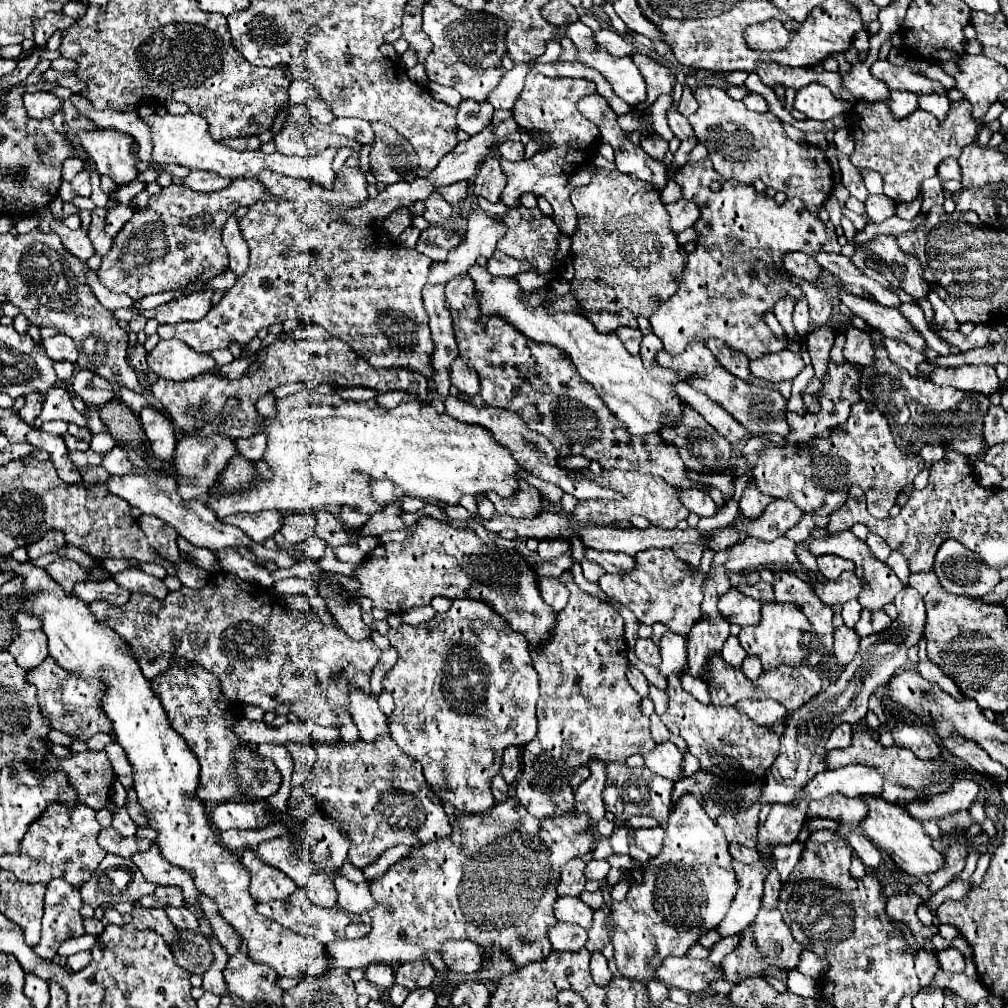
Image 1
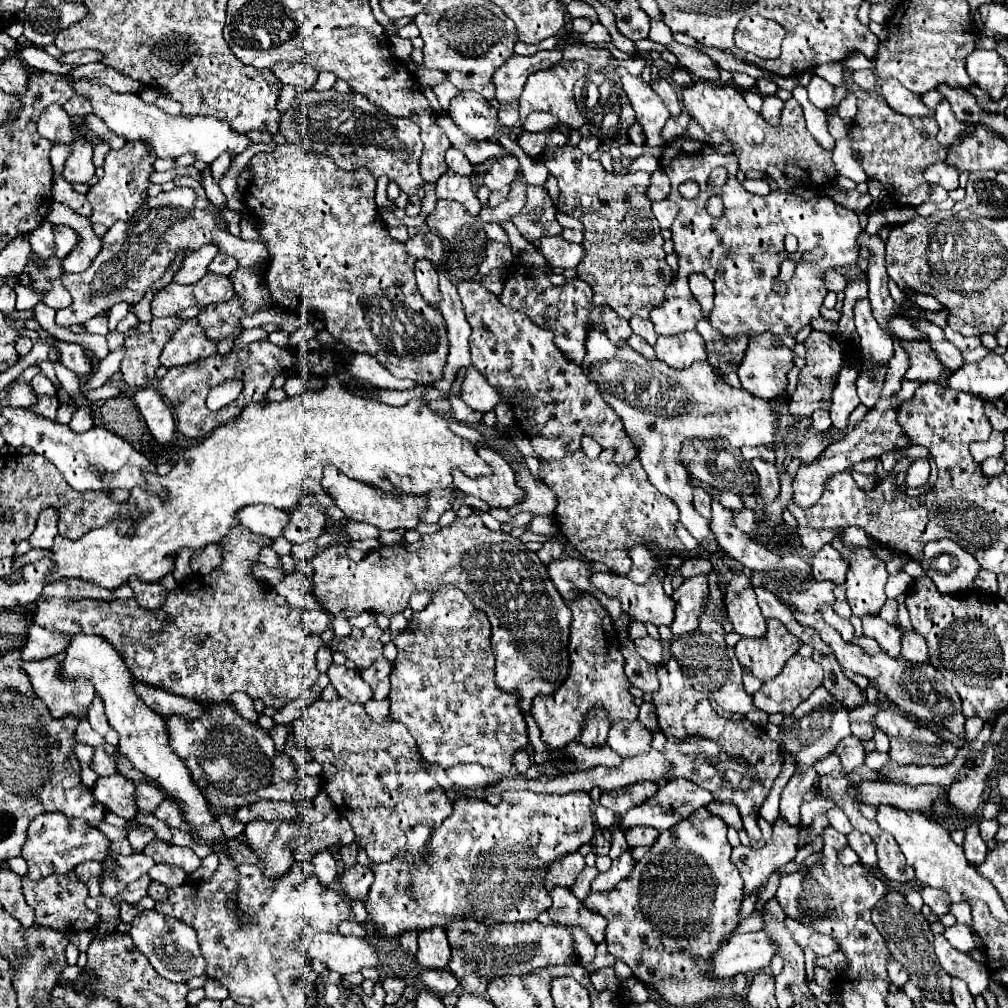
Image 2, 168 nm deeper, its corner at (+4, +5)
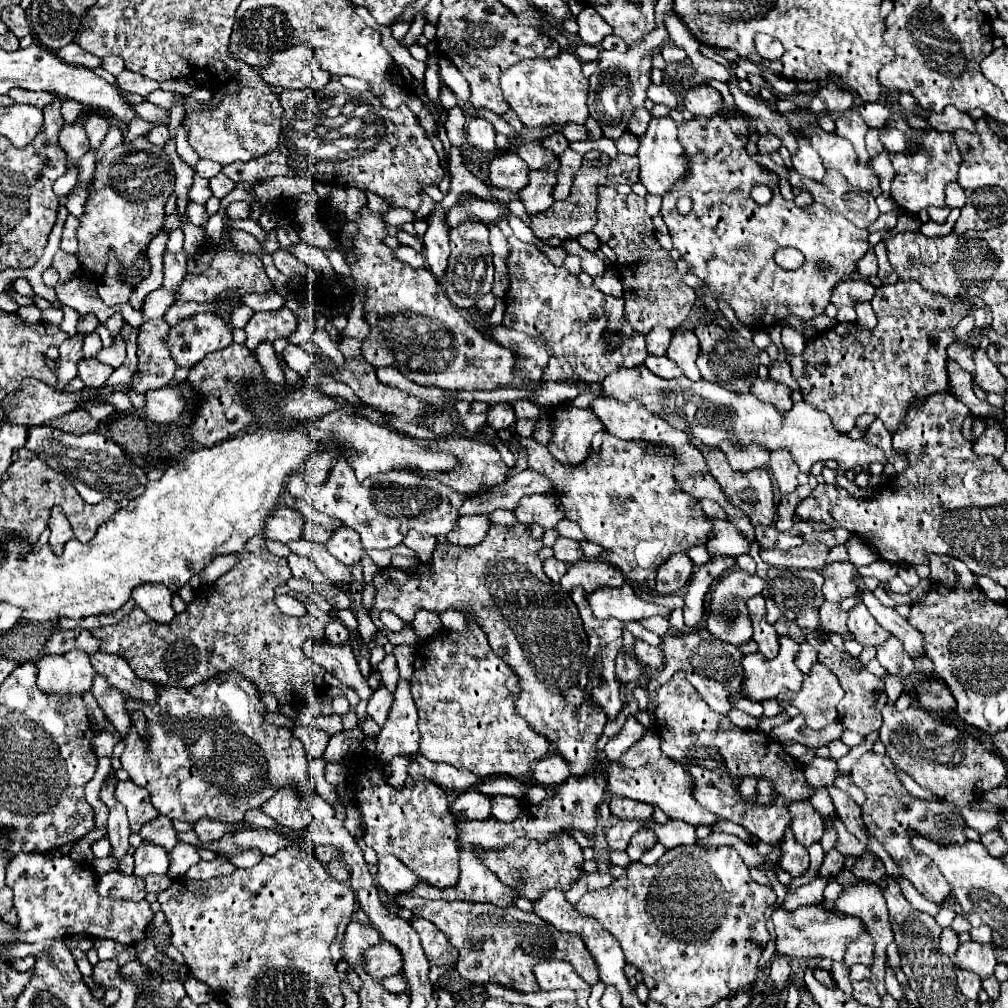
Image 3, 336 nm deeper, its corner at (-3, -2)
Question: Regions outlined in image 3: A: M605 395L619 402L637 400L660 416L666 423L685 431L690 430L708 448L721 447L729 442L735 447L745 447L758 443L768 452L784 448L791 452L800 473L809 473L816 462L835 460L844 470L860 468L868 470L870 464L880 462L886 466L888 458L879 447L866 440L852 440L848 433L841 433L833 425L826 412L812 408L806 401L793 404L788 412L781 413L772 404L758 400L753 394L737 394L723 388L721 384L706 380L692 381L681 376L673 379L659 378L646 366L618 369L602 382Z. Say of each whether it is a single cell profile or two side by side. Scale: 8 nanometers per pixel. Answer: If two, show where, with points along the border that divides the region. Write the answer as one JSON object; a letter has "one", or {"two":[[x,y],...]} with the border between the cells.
{"A":"one"}

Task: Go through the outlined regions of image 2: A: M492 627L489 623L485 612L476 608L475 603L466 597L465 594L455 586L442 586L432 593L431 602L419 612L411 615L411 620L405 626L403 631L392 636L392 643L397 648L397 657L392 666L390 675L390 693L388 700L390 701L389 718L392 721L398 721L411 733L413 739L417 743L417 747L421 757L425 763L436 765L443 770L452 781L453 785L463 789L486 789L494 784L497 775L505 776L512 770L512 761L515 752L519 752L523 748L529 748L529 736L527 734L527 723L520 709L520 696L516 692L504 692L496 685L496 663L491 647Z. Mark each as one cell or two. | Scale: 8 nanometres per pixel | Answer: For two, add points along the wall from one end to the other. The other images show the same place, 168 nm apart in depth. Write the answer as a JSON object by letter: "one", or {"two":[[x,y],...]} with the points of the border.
{"A":{"two":[[446,770],[455,764],[477,763],[487,766],[496,775]]}}

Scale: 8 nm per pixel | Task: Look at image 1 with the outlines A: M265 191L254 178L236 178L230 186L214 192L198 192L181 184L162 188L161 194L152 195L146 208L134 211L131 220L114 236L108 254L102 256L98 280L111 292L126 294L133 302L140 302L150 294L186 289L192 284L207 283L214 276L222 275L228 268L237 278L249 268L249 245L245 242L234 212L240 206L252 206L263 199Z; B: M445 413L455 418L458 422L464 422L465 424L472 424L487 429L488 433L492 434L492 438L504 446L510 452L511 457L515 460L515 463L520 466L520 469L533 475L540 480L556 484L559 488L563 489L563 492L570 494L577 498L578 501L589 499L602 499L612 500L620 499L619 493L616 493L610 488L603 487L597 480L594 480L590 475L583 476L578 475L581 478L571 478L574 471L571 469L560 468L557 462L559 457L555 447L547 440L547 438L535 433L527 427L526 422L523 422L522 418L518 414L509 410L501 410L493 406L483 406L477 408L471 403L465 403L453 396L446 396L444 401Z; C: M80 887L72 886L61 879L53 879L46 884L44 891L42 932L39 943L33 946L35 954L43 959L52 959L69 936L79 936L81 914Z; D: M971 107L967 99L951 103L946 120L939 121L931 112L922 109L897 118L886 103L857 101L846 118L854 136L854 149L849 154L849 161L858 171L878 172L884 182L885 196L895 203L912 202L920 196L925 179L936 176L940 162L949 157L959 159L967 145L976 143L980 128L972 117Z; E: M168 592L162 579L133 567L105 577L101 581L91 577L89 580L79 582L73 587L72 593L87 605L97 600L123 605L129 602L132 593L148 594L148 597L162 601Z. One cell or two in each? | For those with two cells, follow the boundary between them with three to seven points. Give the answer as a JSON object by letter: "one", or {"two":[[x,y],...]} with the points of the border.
{"A":{"two":[[233,215],[226,220],[221,230],[222,244],[227,252],[228,267]]},"B":"one","C":"one","D":"one","E":{"two":[[111,576],[113,580],[131,593]]}}

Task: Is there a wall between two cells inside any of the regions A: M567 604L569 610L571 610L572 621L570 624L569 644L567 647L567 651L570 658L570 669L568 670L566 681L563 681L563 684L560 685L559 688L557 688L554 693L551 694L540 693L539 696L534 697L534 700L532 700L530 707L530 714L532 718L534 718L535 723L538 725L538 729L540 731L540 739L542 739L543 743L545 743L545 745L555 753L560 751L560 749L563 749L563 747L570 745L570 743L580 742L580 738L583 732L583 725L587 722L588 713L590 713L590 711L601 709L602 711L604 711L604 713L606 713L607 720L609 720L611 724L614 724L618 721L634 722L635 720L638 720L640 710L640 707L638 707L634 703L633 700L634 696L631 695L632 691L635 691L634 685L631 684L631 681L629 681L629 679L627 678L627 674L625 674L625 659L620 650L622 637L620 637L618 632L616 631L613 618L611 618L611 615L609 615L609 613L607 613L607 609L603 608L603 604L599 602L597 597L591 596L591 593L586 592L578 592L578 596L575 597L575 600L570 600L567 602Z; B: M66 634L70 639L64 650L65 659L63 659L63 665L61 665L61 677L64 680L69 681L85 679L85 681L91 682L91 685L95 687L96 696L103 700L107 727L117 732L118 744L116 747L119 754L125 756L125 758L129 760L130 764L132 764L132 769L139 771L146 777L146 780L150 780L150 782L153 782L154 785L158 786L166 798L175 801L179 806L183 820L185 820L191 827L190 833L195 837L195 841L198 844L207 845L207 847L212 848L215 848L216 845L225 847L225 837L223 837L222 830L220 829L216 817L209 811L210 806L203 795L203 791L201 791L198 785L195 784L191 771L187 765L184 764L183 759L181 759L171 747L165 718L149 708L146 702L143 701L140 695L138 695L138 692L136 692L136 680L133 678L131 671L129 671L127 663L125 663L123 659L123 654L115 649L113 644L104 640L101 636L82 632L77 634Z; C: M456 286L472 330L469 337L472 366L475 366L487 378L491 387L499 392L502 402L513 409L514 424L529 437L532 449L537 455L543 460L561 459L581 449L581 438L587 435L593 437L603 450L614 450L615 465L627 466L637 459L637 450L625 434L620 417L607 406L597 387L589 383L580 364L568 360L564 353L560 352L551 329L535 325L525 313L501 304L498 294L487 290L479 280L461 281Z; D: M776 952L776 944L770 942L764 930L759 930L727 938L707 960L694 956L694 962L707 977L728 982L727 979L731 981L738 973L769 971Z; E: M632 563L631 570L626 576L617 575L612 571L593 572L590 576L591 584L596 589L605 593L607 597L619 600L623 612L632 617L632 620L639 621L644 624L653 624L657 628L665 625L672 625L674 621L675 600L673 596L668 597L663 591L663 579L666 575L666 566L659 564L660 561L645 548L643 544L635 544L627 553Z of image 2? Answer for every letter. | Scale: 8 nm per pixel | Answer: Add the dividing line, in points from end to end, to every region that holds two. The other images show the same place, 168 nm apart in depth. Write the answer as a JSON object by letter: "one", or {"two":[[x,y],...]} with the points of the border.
{"A":"one","B":"one","C":"one","D":"one","E":{"two":[[659,564],[642,584],[626,577]]}}

